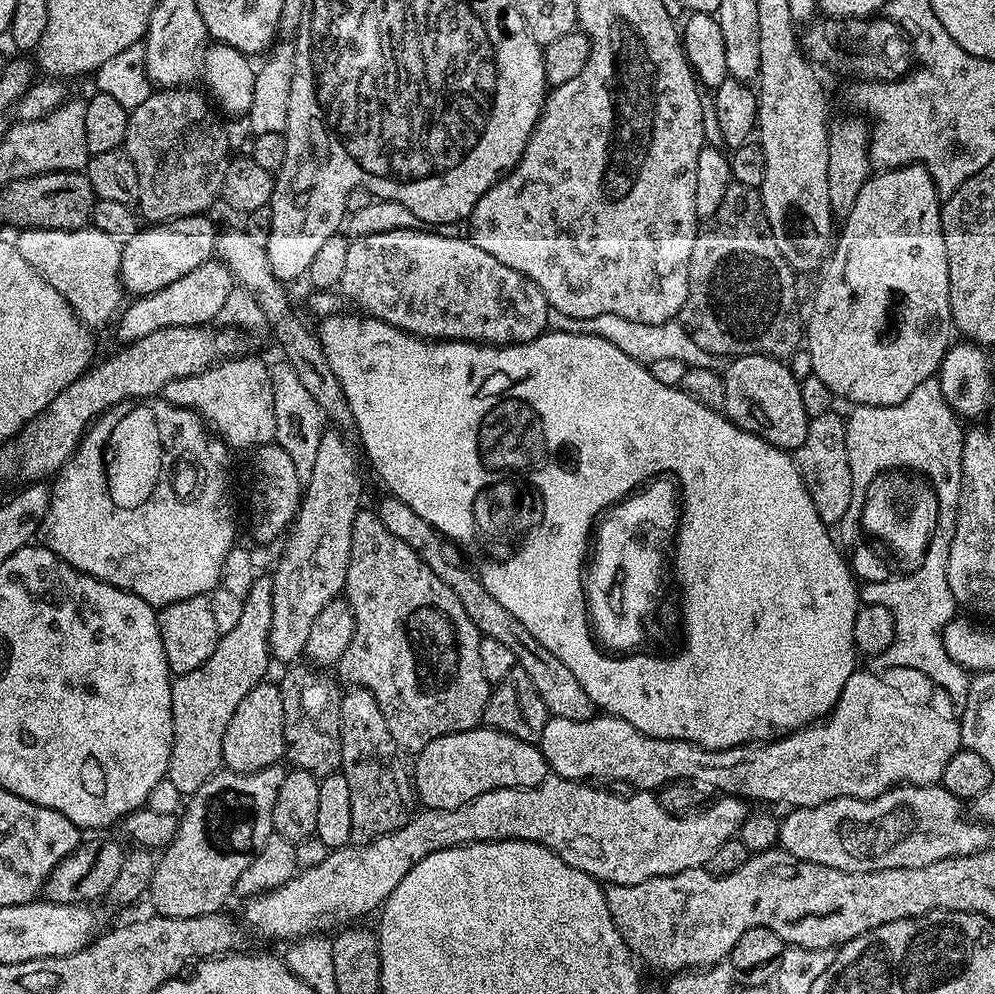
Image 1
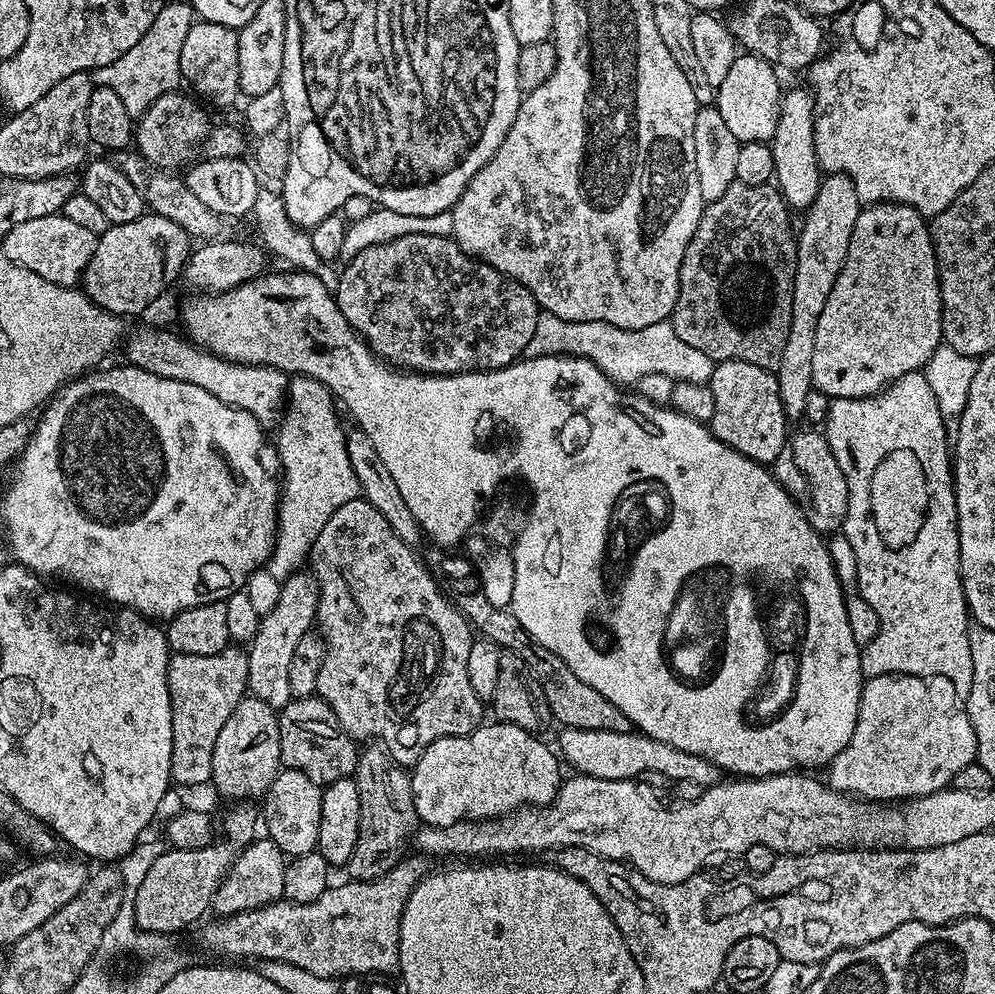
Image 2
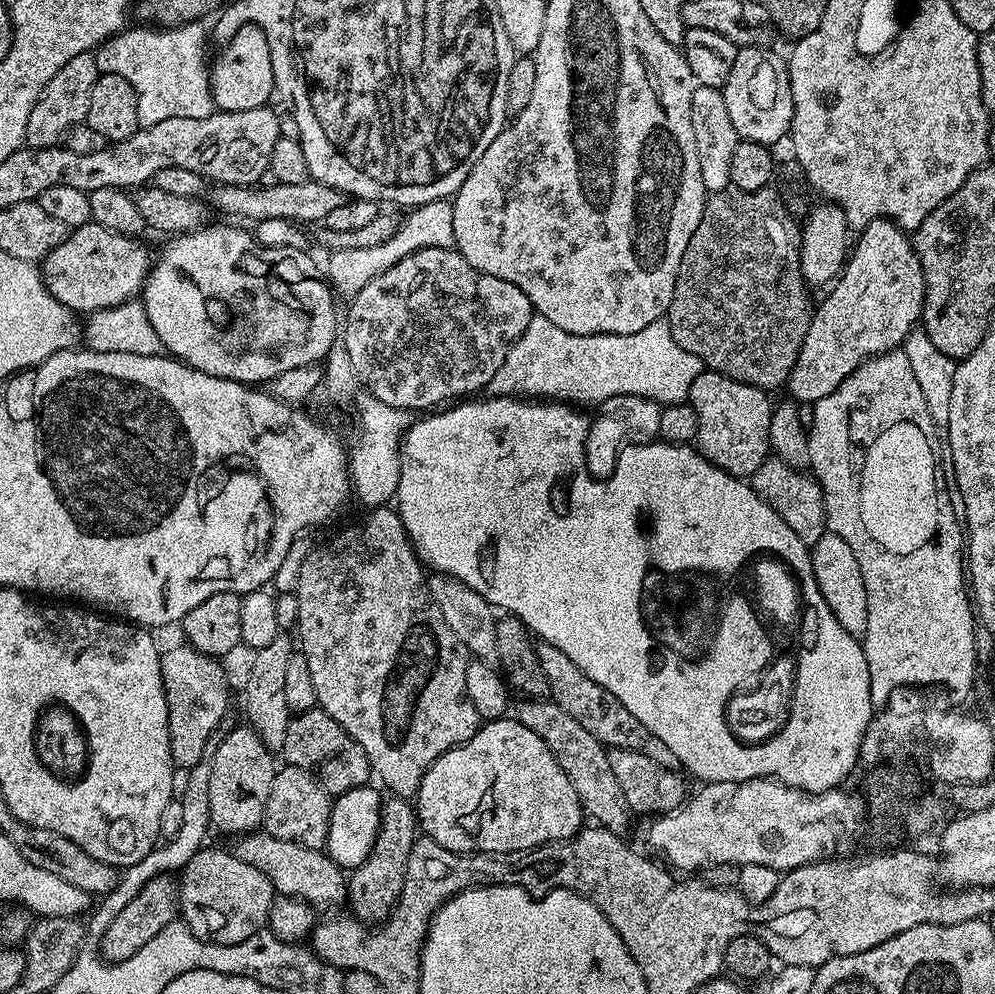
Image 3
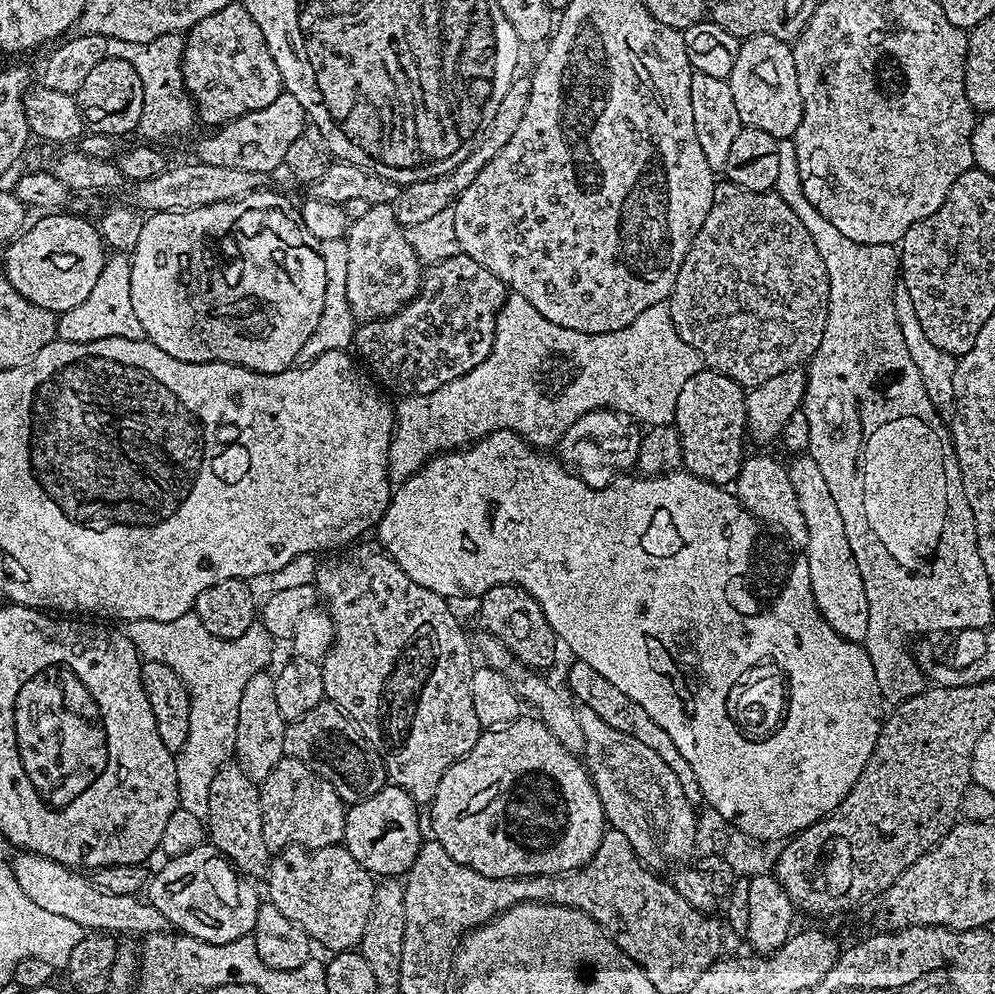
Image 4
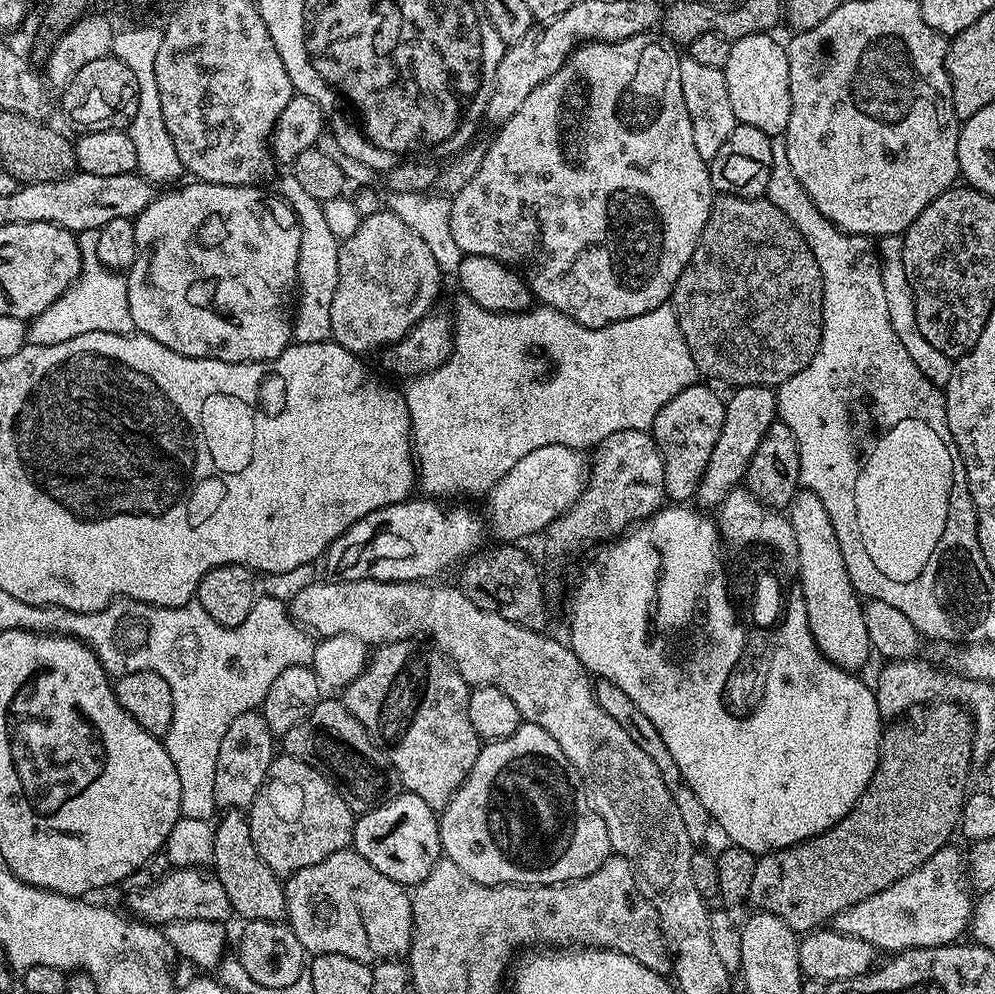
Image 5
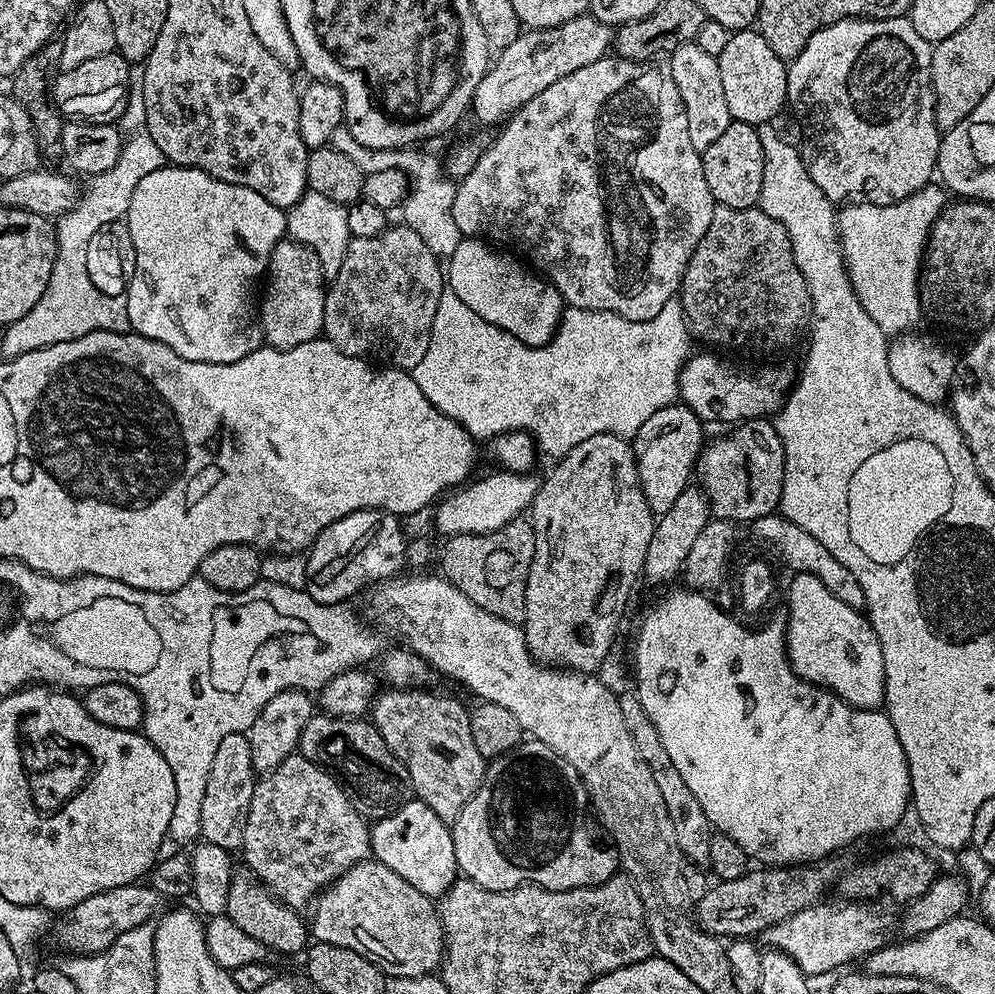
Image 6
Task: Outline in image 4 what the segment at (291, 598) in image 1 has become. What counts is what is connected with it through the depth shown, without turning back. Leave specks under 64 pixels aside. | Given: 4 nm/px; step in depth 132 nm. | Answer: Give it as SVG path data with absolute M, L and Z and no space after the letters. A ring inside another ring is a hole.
M262 671L254 678L250 678L250 682L246 684L246 690L242 694L242 702L238 702L238 710L236 711L236 747L234 749L234 760L240 769L244 771L245 776L253 782L262 782L270 774L270 770L274 770L274 766L278 766L278 762L285 759L284 754L284 730L286 721L282 718L282 714L278 710L278 702L274 694L275 679L269 675L267 671Z

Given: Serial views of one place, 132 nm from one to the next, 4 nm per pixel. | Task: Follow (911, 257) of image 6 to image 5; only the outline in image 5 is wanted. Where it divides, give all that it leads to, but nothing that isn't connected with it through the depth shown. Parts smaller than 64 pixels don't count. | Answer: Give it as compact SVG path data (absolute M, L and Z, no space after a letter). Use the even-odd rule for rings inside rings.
M886 236L879 241L878 255L880 258L880 274L882 276L882 290L886 292L886 306L888 317L894 326L894 334L898 334L898 342L906 346L906 354L914 358L914 366L922 370L926 378L937 386L947 386L952 377L953 357L942 354L942 350L934 350L926 338L922 338L922 330L918 330L918 318L914 310L914 294L908 289L906 270L902 266L903 239L900 236Z

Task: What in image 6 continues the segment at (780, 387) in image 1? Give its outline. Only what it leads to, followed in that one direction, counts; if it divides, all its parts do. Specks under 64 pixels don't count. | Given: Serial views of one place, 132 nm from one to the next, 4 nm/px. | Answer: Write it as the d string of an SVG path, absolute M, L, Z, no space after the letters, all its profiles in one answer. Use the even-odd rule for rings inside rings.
M683 402L667 404L658 414L650 414L646 422L636 432L634 451L638 478L642 490L646 494L646 502L657 517L666 514L678 494L682 494L690 486L696 471L696 462L706 445L704 438L705 425Z

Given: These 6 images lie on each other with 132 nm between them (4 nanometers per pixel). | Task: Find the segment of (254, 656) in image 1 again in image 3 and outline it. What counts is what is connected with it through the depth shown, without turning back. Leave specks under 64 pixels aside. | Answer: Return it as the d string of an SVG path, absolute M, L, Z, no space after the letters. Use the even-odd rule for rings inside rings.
M191 646L183 647L165 651L160 657L160 669L168 697L168 737L172 763L177 769L191 770L205 759L209 751L208 739L224 720L224 711L228 708L228 676L219 659L206 656Z

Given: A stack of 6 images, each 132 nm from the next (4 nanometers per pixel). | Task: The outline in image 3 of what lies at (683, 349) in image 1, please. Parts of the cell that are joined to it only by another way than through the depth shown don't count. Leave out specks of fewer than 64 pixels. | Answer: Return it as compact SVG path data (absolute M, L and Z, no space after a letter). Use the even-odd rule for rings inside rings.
M533 315L522 338L510 346L506 362L498 366L498 374L494 374L487 391L498 396L523 394L548 402L571 402L576 406L599 406L611 396L634 394L667 406L687 401L694 378L703 371L703 362L674 342L667 319L650 322L650 326L634 334L583 336L558 330L554 322Z

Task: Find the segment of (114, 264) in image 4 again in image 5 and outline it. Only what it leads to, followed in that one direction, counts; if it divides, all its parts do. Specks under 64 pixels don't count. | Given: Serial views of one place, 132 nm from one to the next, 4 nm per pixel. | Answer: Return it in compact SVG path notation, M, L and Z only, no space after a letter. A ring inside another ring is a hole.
M97 230L79 233L80 253L82 254L81 274L42 314L34 317L26 328L26 340L29 344L54 346L58 342L70 342L82 334L95 332L113 332L129 335L134 329L134 318L130 318L128 301L128 281L119 271L107 268L98 258Z

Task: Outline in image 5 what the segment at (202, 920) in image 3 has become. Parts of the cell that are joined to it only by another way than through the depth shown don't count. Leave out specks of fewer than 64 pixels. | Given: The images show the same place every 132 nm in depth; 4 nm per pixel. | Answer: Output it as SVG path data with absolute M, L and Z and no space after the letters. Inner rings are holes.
M178 868L169 871L168 875L162 877L160 881L156 881L152 885L148 885L136 891L129 891L126 897L128 897L128 908L134 914L132 916L135 917L137 921L147 922L150 925L163 926L175 920L190 918L224 922L227 921L227 916L231 917L233 915L230 898L226 898L226 890L222 886L222 882L219 878L216 877L215 874L205 874L203 871L195 868Z

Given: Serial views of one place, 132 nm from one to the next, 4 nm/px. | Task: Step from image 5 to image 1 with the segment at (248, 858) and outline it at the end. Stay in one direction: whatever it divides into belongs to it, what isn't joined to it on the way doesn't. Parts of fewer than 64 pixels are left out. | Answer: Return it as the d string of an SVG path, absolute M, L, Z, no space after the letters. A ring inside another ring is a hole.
M261 682L256 684L238 702L230 726L226 726L226 738L222 738L223 767L229 772L253 773L264 767L279 765L285 759L284 750L284 711L282 694L275 683Z

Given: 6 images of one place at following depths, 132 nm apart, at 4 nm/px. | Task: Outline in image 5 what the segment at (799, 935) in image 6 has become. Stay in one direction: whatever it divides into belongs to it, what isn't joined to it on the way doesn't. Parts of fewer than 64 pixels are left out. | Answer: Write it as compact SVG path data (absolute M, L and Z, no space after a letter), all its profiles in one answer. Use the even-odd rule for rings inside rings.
M952 847L939 848L922 866L898 878L886 890L839 912L834 921L835 931L862 938L877 950L885 948L888 954L905 952L908 948L937 948L959 941L963 937L960 935L969 931L974 899L966 879L965 857Z

